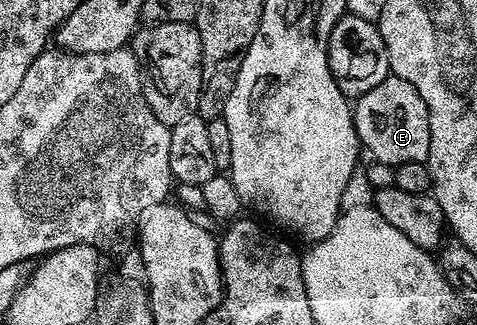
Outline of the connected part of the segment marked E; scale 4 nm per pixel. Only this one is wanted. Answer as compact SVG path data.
M389 75L384 78L380 86L372 86L368 94L357 97L354 108L354 125L358 131L358 143L366 148L382 164L397 166L404 162L426 163L428 158L428 146L430 145L430 127L428 126L428 106L424 106L424 98L404 78Z

